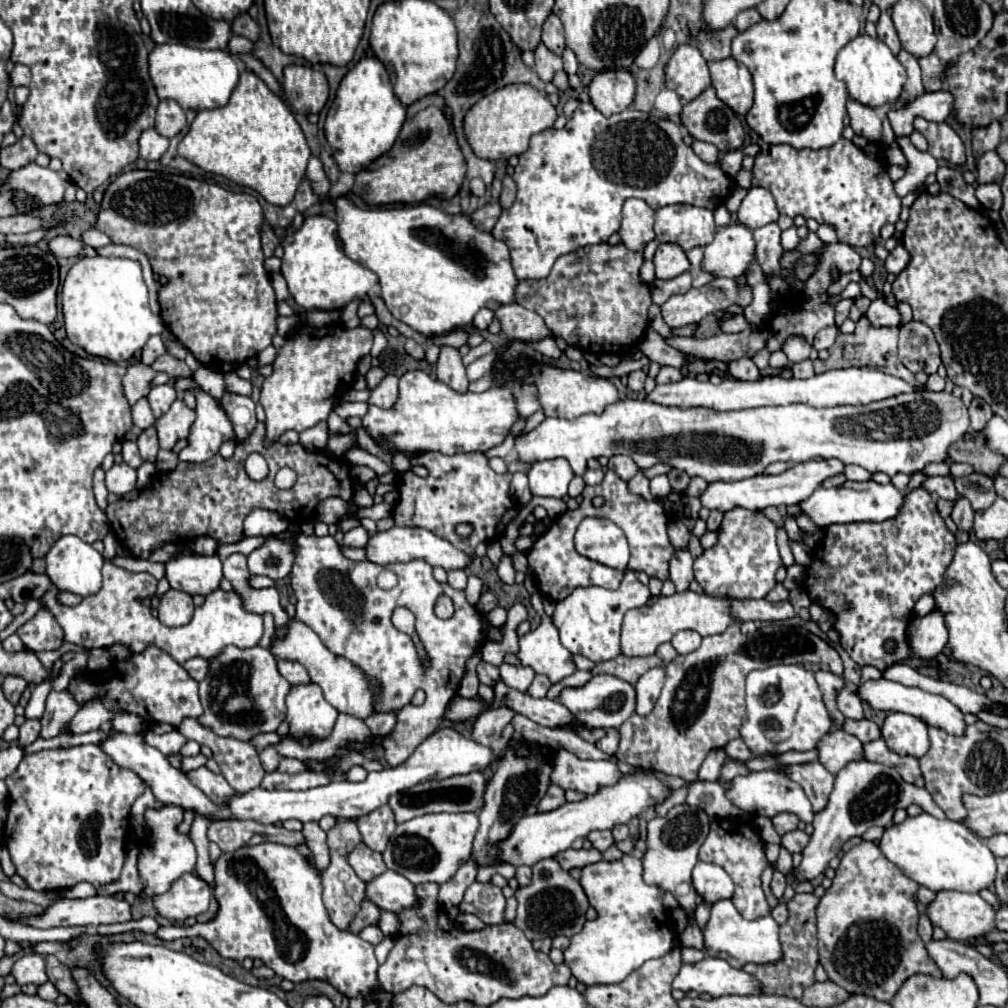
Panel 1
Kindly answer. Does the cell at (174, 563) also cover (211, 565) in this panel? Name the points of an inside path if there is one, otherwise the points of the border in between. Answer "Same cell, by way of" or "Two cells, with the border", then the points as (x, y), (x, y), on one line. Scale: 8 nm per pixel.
Same cell, by way of (192, 572)

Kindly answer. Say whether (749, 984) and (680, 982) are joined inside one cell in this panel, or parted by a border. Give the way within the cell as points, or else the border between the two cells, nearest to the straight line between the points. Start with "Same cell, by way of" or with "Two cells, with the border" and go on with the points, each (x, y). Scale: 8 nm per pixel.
Same cell, by way of (738, 983)

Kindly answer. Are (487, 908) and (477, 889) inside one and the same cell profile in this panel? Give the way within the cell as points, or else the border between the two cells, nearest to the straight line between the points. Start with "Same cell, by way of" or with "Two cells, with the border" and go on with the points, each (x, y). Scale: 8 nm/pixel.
Same cell, by way of (478, 904)

